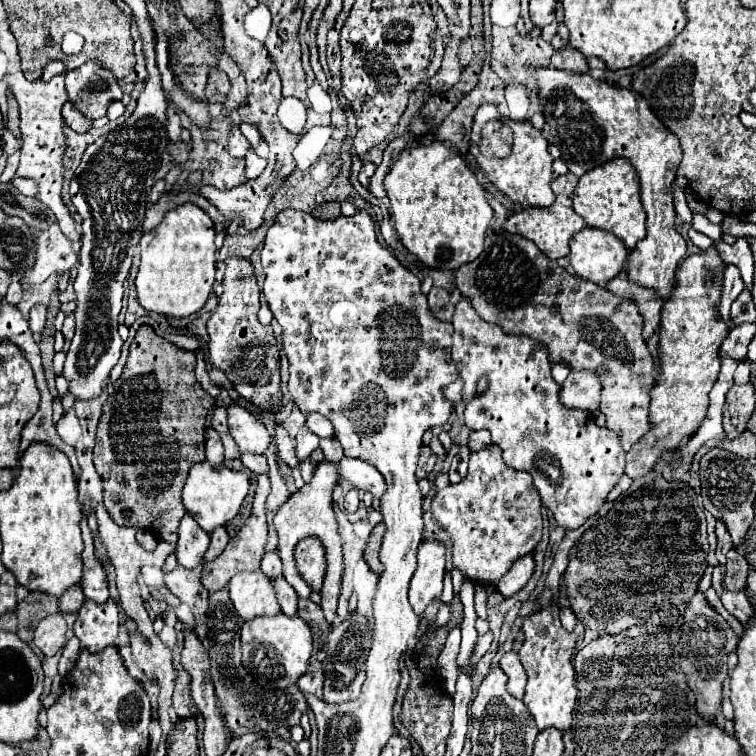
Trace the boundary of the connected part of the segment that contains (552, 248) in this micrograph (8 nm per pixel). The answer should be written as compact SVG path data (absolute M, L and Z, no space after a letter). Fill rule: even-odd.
M566 173L566 175L556 177L552 181L552 191L556 195L554 205L550 205L550 207L524 207L524 209L520 209L518 213L508 217L506 231L518 233L518 235L534 241L538 245L538 249L542 249L550 259L566 257L568 251L570 251L572 235L586 227L586 221L580 215L576 215L576 211L572 209L572 193L574 193L576 185L578 185L578 177L574 173Z

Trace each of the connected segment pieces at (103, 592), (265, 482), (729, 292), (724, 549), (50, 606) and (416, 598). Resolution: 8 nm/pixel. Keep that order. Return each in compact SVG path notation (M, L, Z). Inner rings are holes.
M86 519L80 523L82 527L82 539L84 539L84 551L82 551L82 567L84 567L84 577L82 577L82 591L84 597L94 601L94 603L104 603L110 593L108 593L108 581L102 565L94 557L94 543L92 543L92 533L86 525Z
M258 473L256 475L256 495L254 495L254 505L252 505L252 517L246 521L246 525L242 525L242 529L238 531L236 537L230 539L226 551L210 561L204 563L204 571L202 571L202 585L208 591L218 591L222 587L228 585L228 581L240 573L240 571L258 571L260 569L260 559L264 555L264 543L266 543L266 497L270 493L270 479L266 473Z
M728 265L724 271L724 287L722 287L722 303L720 303L720 315L722 315L722 319L726 319L728 325L732 325L730 323L730 305L742 289L744 289L744 283L742 283L738 267Z
M716 521L716 537L718 537L716 559L718 559L720 563L726 563L726 553L728 553L728 549L732 547L732 543L730 543L730 535L728 535L728 531L726 531L726 527L724 527L722 521Z
M30 591L26 599L22 599L16 607L18 618L18 630L16 635L22 637L24 641L32 641L32 633L38 625L38 621L42 621L46 615L56 613L58 611L58 599L48 595L48 593L40 593L40 591Z
M422 541L418 549L418 567L408 589L410 605L416 615L422 615L430 603L440 599L444 575L444 547L436 541Z

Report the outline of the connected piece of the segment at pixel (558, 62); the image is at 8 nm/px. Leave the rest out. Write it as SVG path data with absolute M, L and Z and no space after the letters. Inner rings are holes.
M568 41L560 49L554 49L552 65L558 69L566 69L566 71L578 71L578 73L588 71L586 57L576 47L572 47Z

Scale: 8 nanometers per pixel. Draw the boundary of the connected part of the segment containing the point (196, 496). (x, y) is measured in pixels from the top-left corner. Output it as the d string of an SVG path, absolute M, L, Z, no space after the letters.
M196 463L186 479L184 491L182 491L182 501L186 511L194 517L194 521L208 533L214 531L214 527L218 525L226 525L228 521L232 521L242 507L244 497L248 495L248 487L250 481L246 475L236 473L224 465L220 467L212 467L210 463Z

